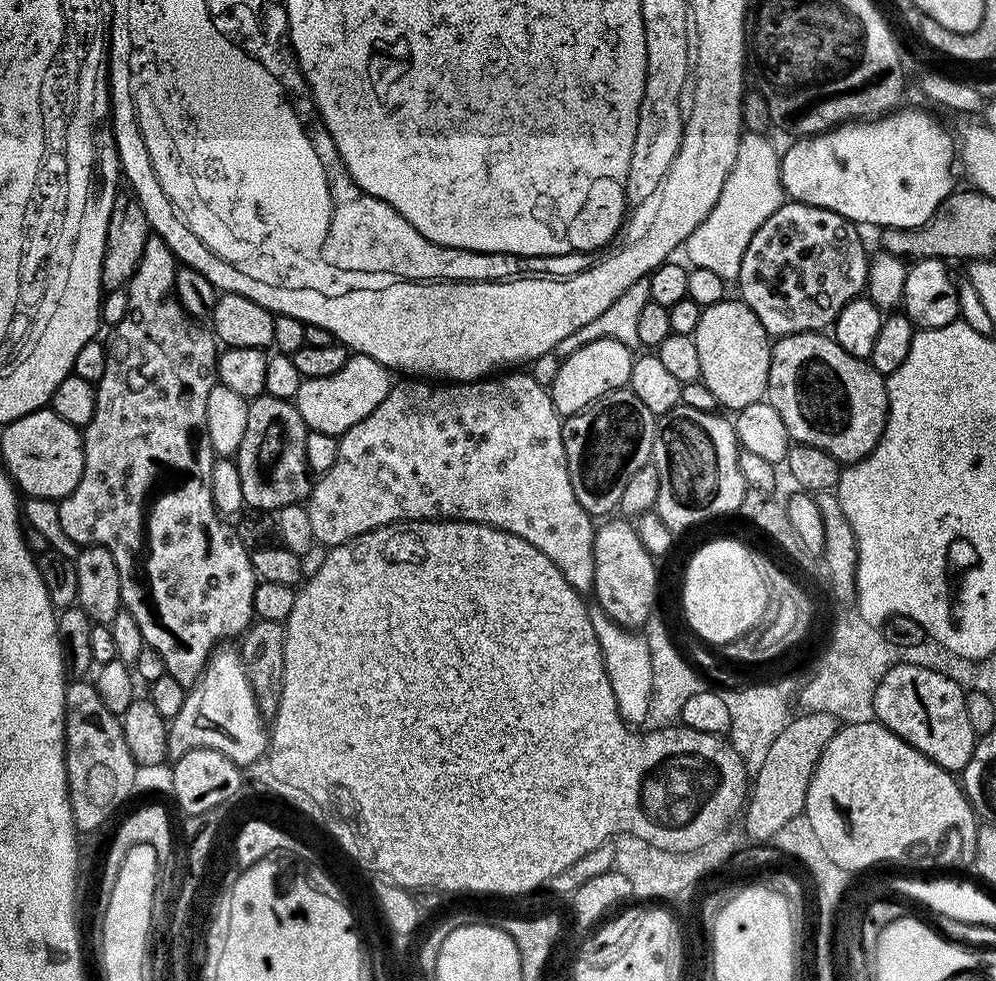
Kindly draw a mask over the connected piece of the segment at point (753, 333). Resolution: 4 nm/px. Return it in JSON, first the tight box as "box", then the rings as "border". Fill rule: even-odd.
{"box":[691,298,773,410],"border":[[[725,298],[703,309],[696,333],[691,337],[694,346],[698,346],[700,380],[714,394],[721,409],[739,410],[765,399],[773,341],[762,322],[758,322],[758,314],[754,314],[743,300]]]}

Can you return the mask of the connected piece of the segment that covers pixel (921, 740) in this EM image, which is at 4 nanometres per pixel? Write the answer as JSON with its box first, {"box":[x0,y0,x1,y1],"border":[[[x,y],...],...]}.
{"box":[873,665,978,774],"border":[[[894,665],[878,682],[873,698],[875,719],[894,735],[930,758],[939,768],[953,774],[963,773],[978,739],[966,718],[966,692],[945,672],[922,666]]]}

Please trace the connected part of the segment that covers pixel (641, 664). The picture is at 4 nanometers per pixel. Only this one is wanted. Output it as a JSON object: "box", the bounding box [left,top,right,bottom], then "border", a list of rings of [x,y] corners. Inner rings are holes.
{"box":[589,606,651,726],"border":[[[599,606],[589,607],[590,622],[602,650],[606,674],[610,678],[610,690],[614,690],[614,702],[618,702],[620,717],[629,726],[643,725],[647,718],[648,700],[651,698],[651,664],[648,661],[647,638],[639,631],[615,624]]]}

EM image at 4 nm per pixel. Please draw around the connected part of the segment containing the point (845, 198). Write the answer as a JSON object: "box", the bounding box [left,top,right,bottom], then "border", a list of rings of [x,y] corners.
{"box":[780,106,958,230],"border":[[[904,106],[879,118],[857,119],[791,142],[780,157],[785,197],[797,204],[834,210],[834,214],[842,214],[842,218],[857,226],[877,224],[880,230],[917,228],[925,224],[954,191],[952,163],[955,165],[958,160],[957,141],[930,113],[920,108]]]}

